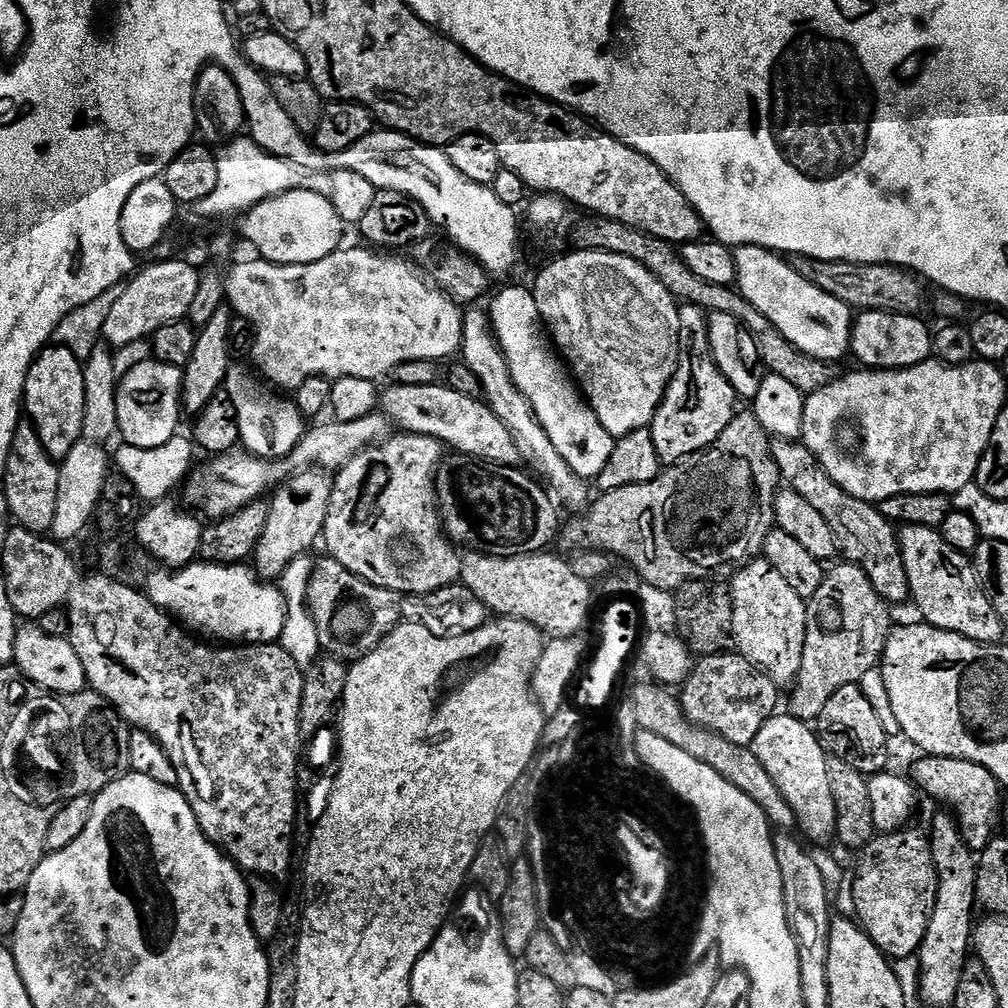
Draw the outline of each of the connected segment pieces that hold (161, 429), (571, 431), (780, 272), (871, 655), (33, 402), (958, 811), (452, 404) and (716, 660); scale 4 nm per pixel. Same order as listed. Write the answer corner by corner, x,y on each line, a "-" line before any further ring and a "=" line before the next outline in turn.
154,358
134,366
125,376
119,377
116,387
117,426
124,444
139,448
166,446
170,438
178,435
176,428
182,417
180,391
184,385
184,374
181,369
160,364
=
527,287
504,288
494,296
491,297
490,307
492,330
500,349
504,351
518,390
526,394
538,422
542,422
550,442
554,442
554,450
566,458
570,470
574,470
574,474
586,482
595,481
602,470
606,470
606,462
610,462
610,454
614,454
616,440
606,426
598,422
598,414
594,414
584,399
584,393
570,375
565,361
558,355
541,321
538,302
532,297
531,291
=
745,244
735,249
736,284
741,296
744,296
755,308
762,310
778,330
798,350
810,354
819,360
837,362
849,355
852,346
853,309
846,302
818,290
802,274
794,271
787,259
754,244
=
847,562
833,563
825,571
822,586
807,601
807,607
805,650
801,670
790,688
790,712
800,720
814,722
836,691
842,690
842,686
859,684
871,668
879,665
894,621
888,613
888,601
874,590
866,570
=
48,346
30,366
24,383
23,411
35,426
42,446
57,462
62,462
83,437
83,414
86,410
83,370
82,361
74,358
70,350
=
927,754
919,758
921,760
913,766
912,774
910,773
912,784
922,790
924,796
933,796
940,806
949,806
954,811
963,832
963,840
974,854
978,854
993,839
992,830
1000,812
1002,786
978,763
=
437,382
430,386
402,386
393,383
391,387
386,389
385,392
383,389
378,404
389,421
395,427
396,424
400,427
397,429
401,433
414,436
429,436
440,441
449,449
456,448
452,450
477,462
488,461
501,466
516,466
521,463
518,446
514,442
510,430
506,430
506,426
498,418
498,414
494,414
494,410
488,407
483,399
475,400
466,394
458,394
458,390
449,388
447,383
444,382
=
729,650
719,656
701,656
695,661
678,699
683,712
700,728
721,734
734,745
751,747
762,726
777,713
781,689
746,657

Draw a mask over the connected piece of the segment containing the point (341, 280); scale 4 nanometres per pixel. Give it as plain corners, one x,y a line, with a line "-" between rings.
345,247
339,252
322,258
322,262
310,262
309,264
272,264
268,260
251,258
252,260
244,260
241,264
233,263
231,265
233,268
230,270
227,269
224,282
224,295
233,313
241,321
251,324
254,333
252,347
250,349
250,357
252,356
253,360
251,363
254,365
255,371
269,385
275,386
280,390
295,390
298,386
302,386
302,382
306,382
311,376
326,376
329,378
353,376
354,378
366,378
367,380
376,382
379,381
379,376
387,377
395,368
402,366
402,362
414,362
415,360
444,362
459,353
460,343
462,342
462,326
464,325
461,305
455,304
447,294
441,292
435,284
429,282
426,279
425,273
423,276
414,265
407,264
404,260
395,260
392,257
395,255
381,254
379,251
369,250
367,247
364,247
365,249
347,248

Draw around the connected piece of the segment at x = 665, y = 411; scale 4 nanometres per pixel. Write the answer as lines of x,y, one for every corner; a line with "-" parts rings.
681,303
679,310
680,363
650,425
654,446
661,461
668,466
679,464
686,457
711,446
738,412
737,394
714,362
708,337
709,317
703,308
693,304

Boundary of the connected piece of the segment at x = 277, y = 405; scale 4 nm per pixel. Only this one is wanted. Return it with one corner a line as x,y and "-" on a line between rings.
251,367
248,368
229,368
223,386
230,394
234,407
238,409
240,444
245,453
260,456
263,460
283,460
304,437
306,418
298,410
295,399
288,397
287,400
284,397
287,395
273,390

